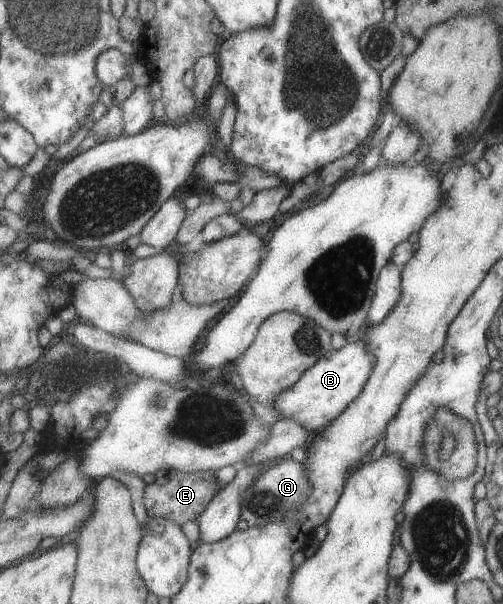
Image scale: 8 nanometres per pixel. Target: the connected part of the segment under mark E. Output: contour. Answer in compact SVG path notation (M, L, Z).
M161 470L155 474L156 480L147 485L143 504L150 517L174 521L182 527L188 521L196 521L206 510L207 505L217 494L217 472L203 471L183 474L177 471Z

